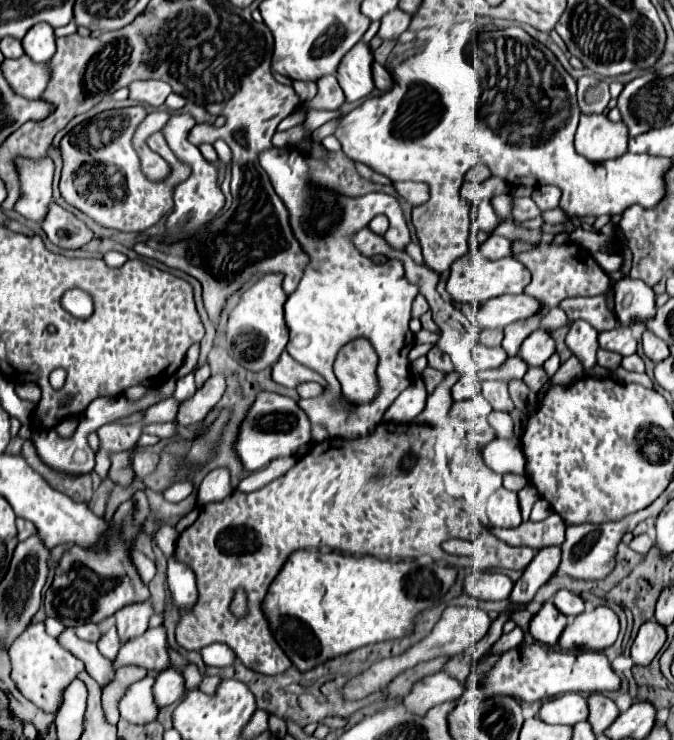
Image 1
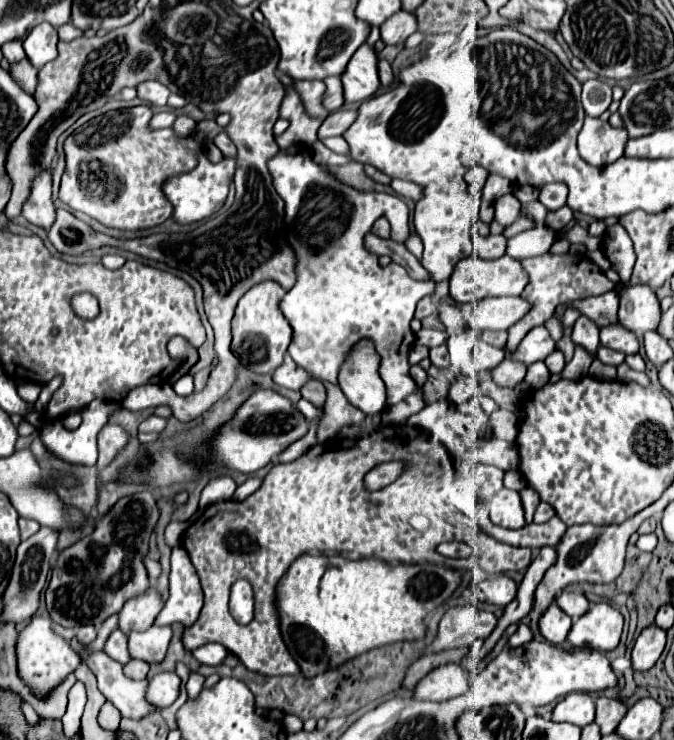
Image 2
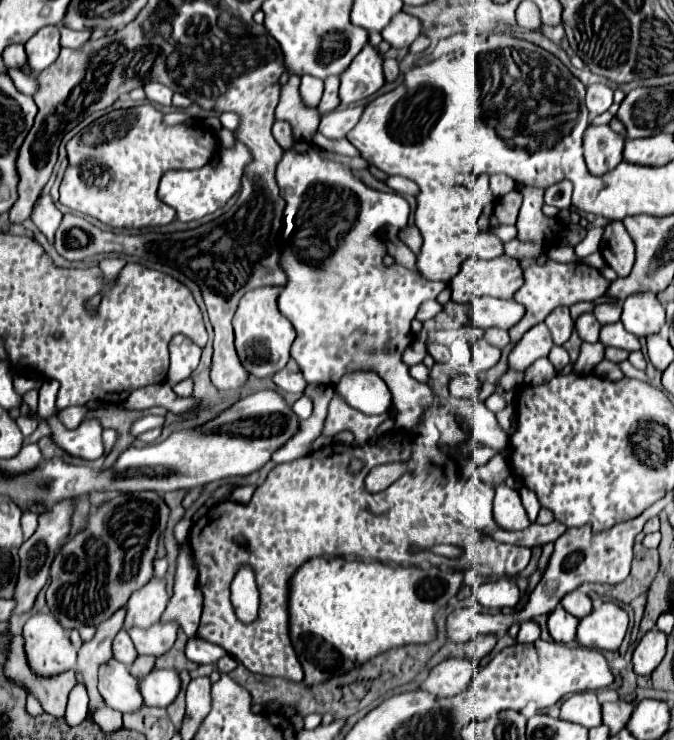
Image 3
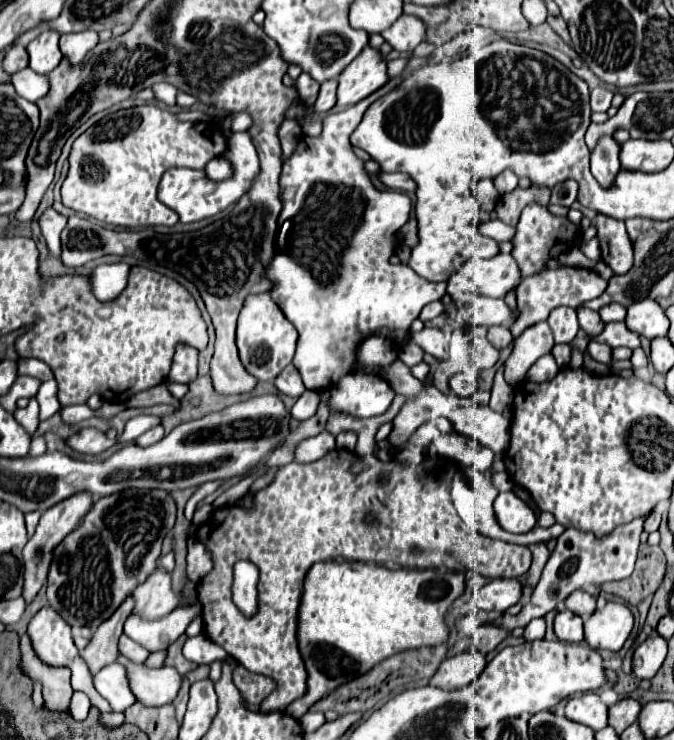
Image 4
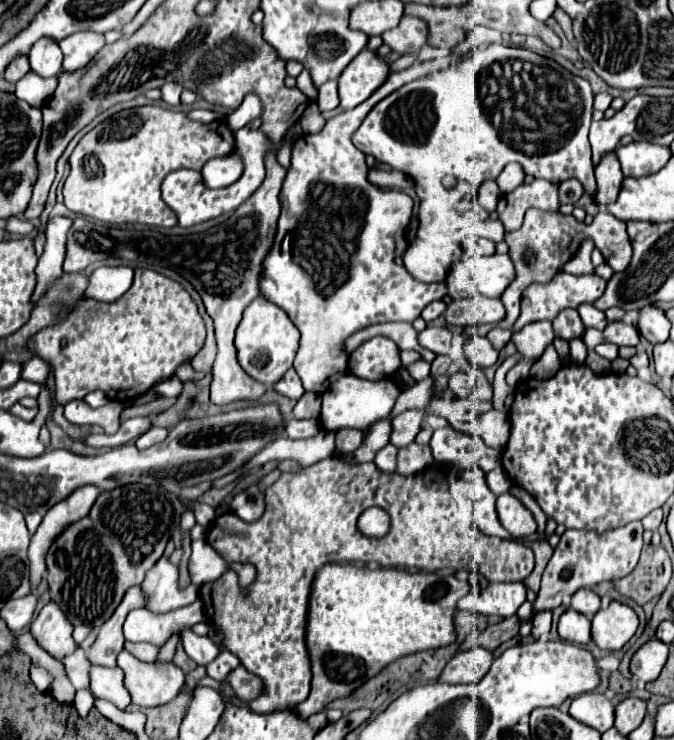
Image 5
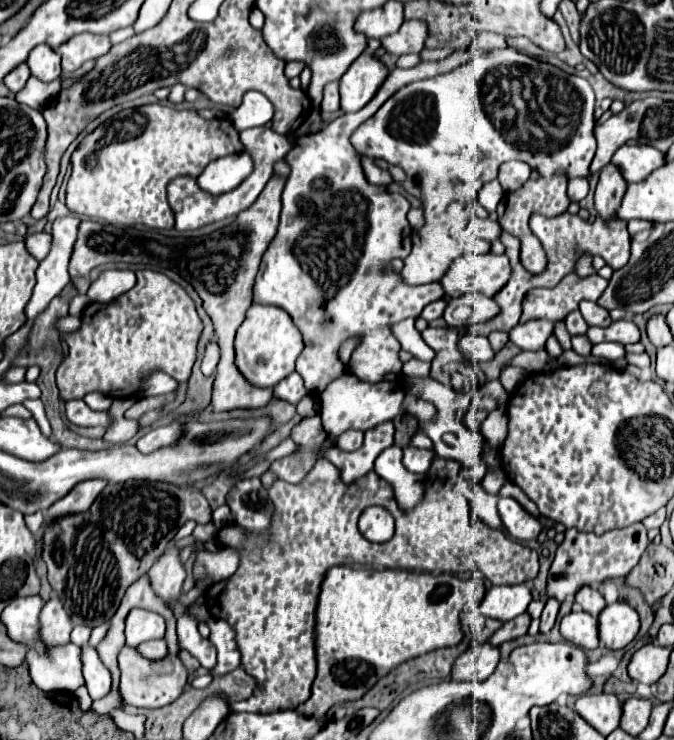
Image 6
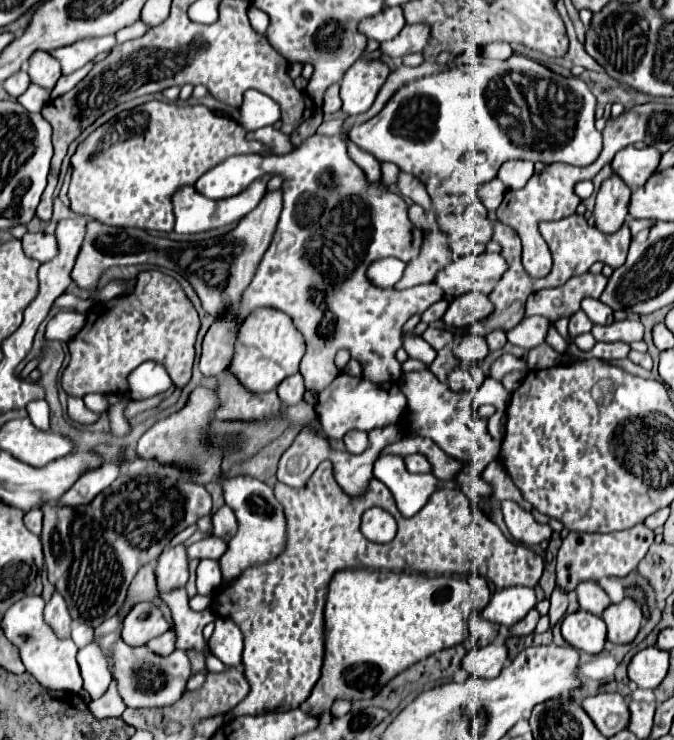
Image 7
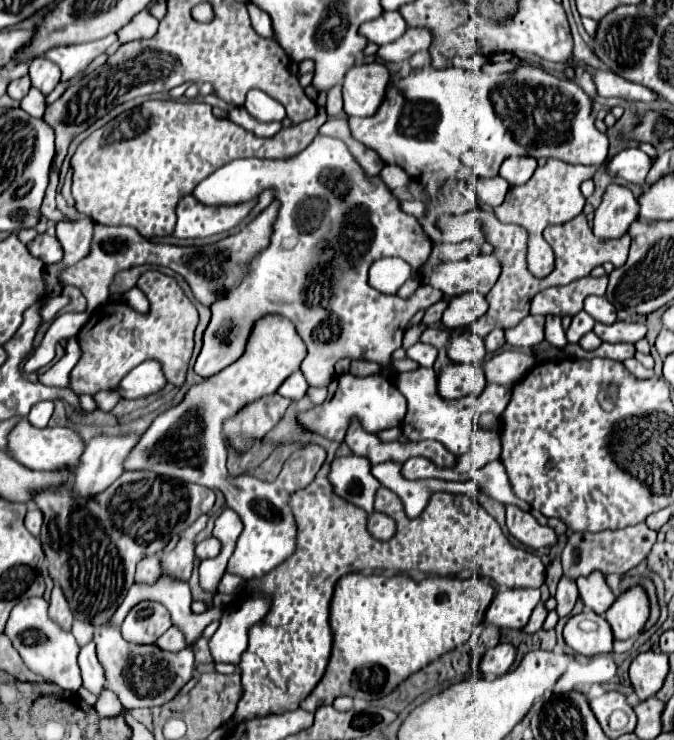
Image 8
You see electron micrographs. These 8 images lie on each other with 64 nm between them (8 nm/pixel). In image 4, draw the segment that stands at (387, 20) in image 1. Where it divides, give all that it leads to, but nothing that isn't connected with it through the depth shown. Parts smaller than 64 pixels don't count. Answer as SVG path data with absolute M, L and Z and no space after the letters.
M402 14L388 30L382 32L382 38L398 52L412 52L426 38L426 28L420 18Z

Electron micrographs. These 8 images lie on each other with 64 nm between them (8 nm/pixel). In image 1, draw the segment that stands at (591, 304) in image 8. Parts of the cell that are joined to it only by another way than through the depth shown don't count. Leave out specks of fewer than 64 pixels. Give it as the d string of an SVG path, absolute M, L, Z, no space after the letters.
M576 320L576 324L570 324L570 330L566 334L566 346L576 356L584 368L584 374L590 376L592 368L596 366L596 350L598 350L598 332L592 330L590 324L584 324L582 320Z

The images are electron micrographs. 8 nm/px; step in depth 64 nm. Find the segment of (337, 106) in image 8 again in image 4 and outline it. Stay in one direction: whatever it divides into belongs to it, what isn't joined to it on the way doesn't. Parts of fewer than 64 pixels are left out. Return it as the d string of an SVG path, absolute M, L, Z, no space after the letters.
M334 78L322 82L318 100L314 102L314 112L316 114L326 114L336 106L336 86L338 86L338 80L334 80Z

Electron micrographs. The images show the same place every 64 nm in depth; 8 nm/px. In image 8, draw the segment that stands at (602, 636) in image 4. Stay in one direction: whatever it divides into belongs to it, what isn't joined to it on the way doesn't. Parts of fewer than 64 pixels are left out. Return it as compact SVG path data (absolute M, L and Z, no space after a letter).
M640 586L626 590L604 614L616 640L628 640L644 630L648 620L648 598Z

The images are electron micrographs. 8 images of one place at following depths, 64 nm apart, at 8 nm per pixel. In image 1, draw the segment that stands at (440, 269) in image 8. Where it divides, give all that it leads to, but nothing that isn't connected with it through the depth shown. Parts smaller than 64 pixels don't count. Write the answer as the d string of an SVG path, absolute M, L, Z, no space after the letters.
M468 252L466 256L458 258L450 266L450 278L448 278L446 290L450 292L450 296L456 302L478 306L484 304L486 300L502 296L502 294L522 294L522 290L524 290L524 286L528 286L528 282L530 282L530 272L516 258L504 258L504 260L492 262L480 254Z

